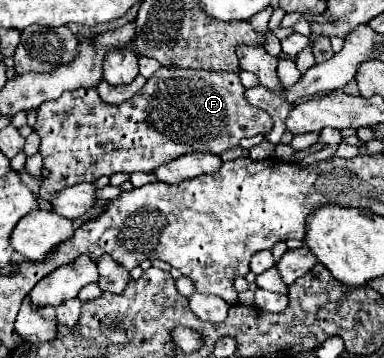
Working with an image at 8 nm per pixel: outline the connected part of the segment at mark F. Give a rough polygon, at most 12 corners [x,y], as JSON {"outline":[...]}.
{"outline":[[160,67],[38,107],[40,197],[268,135],[238,73]]}

